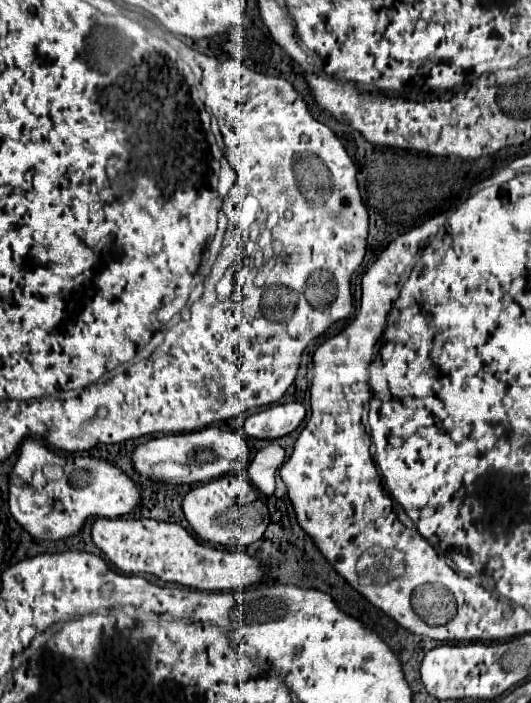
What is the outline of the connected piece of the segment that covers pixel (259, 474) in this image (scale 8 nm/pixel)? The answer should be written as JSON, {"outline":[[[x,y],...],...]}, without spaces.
{"outline":[[[270,442],[266,448],[256,452],[248,466],[250,482],[264,494],[272,496],[276,490],[276,470],[284,462],[284,448],[276,442]]]}

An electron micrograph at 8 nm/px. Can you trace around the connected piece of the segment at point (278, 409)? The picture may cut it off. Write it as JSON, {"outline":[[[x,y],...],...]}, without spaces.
{"outline":[[[288,402],[288,404],[274,404],[266,410],[260,410],[258,414],[252,414],[244,422],[244,432],[254,438],[282,438],[290,432],[294,432],[306,416],[306,408],[300,402]]]}

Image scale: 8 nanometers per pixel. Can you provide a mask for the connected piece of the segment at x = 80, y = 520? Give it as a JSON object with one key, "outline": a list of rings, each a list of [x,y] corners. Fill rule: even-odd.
{"outline":[[[36,438],[24,440],[24,444],[20,446],[18,460],[16,460],[12,472],[8,474],[10,514],[36,540],[58,542],[58,540],[70,538],[70,536],[78,534],[82,530],[82,526],[86,524],[86,520],[90,520],[90,518],[122,518],[122,516],[130,514],[134,508],[138,508],[140,504],[142,504],[140,486],[114,464],[92,458],[92,456],[76,456],[76,458],[58,456],[42,440],[36,440]],[[52,466],[56,466],[60,470],[58,478],[48,474],[48,468],[52,468]]]}

